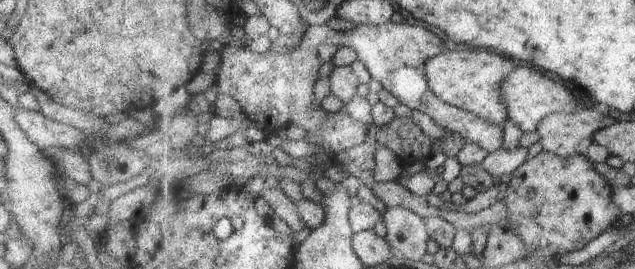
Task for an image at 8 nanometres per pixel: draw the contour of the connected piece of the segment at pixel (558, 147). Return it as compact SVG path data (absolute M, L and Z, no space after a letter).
M580 107L580 110L574 112L574 114L557 112L542 120L538 130L541 135L540 143L544 150L563 157L584 155L596 164L605 163L612 156L612 152L611 149L604 148L596 142L596 132L614 126L616 123L617 121L614 118L598 113L596 109L582 109Z

